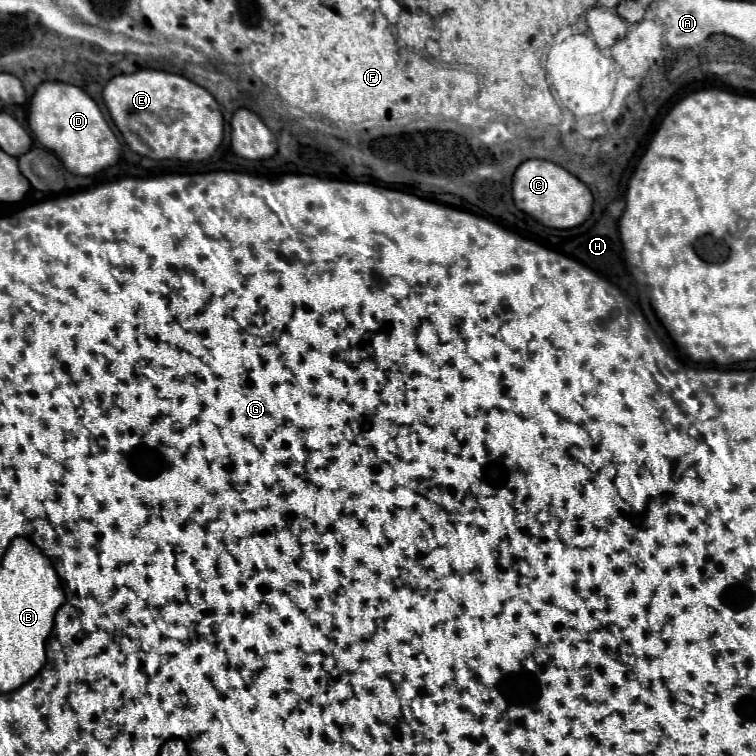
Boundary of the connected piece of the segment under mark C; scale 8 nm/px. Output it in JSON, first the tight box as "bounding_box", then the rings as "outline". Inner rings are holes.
{"bounding_box":[512,159,594,229],"outline":[[[528,159],[514,171],[512,197],[520,211],[554,229],[572,229],[582,225],[590,217],[594,201],[590,189],[578,177],[546,159]]]}

